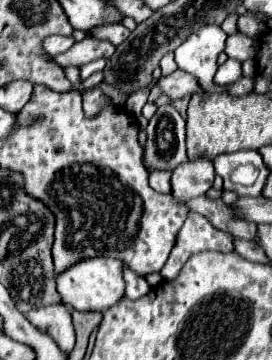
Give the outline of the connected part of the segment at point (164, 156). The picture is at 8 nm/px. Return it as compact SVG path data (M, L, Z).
M172 102L160 104L148 124L146 142L146 168L174 170L178 164L188 160L184 144L184 118Z

